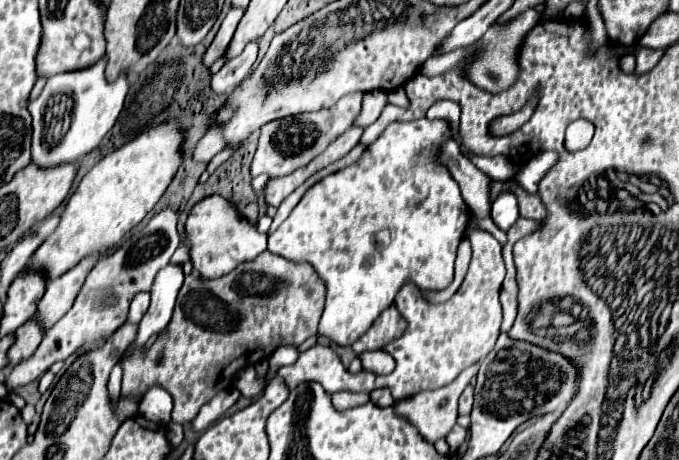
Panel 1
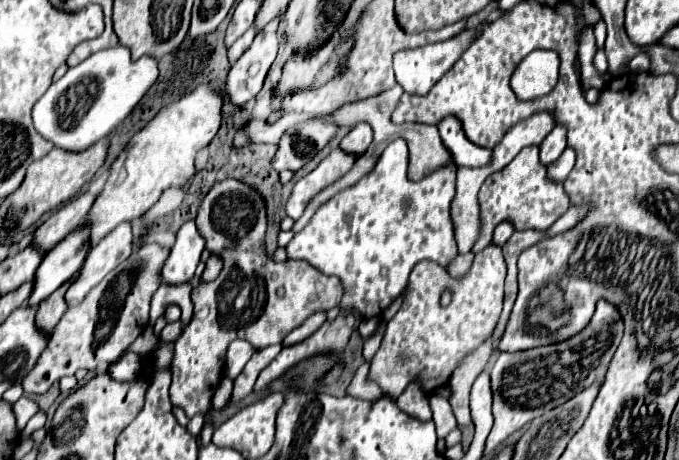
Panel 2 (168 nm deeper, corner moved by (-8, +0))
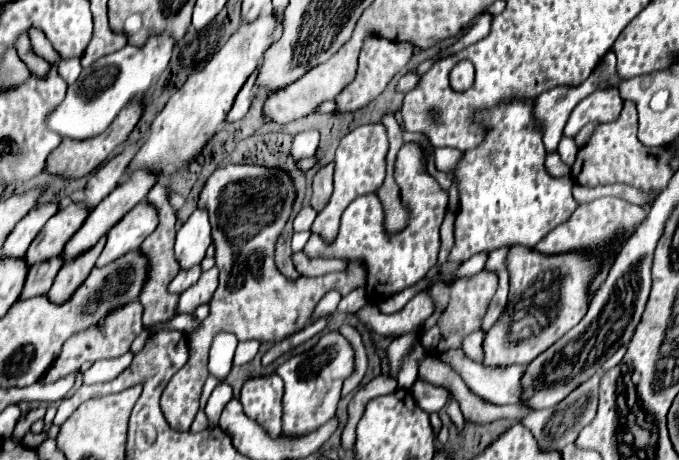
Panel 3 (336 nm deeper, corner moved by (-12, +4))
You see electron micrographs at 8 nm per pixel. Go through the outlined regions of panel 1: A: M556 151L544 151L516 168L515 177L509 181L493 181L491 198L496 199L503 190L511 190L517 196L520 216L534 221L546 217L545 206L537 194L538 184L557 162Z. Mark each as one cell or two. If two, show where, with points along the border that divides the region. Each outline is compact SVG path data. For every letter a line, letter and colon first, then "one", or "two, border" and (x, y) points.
A: two, border (514, 178), (514, 181), (528, 194), (536, 193)

